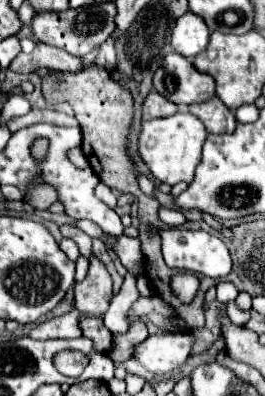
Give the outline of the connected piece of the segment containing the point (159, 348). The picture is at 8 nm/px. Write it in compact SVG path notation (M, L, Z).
M193 332L153 334L133 348L133 358L153 374L171 374L191 356L193 342Z

